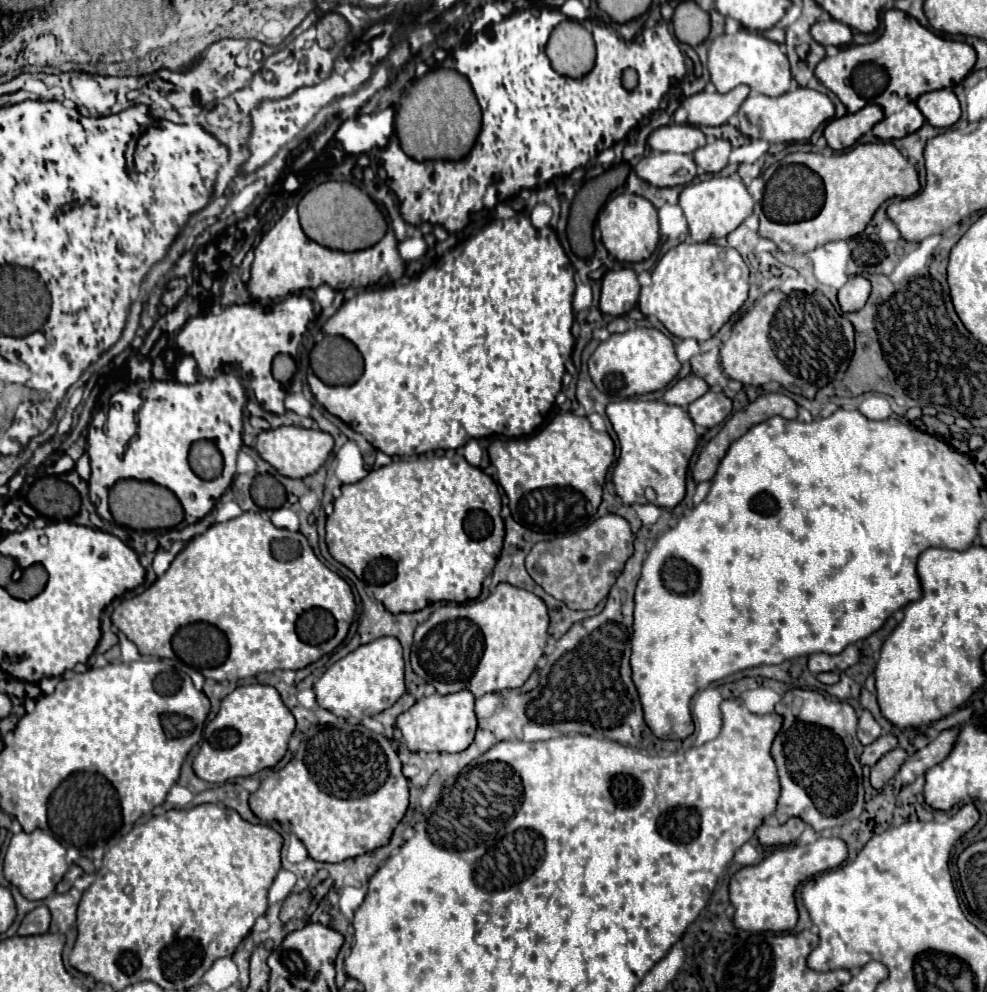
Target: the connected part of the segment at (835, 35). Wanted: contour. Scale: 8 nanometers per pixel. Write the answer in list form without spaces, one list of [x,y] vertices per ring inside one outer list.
[[[820,20],[812,26],[810,32],[812,32],[814,40],[824,46],[846,46],[852,42],[850,26],[846,26],[838,20]]]

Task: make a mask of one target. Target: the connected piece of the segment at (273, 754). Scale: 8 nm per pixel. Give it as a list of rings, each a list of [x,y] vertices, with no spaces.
[[[266,684],[238,686],[222,700],[216,718],[206,724],[200,752],[194,758],[194,772],[206,782],[222,784],[232,778],[252,776],[264,768],[272,768],[286,754],[294,728],[296,720],[276,688]]]

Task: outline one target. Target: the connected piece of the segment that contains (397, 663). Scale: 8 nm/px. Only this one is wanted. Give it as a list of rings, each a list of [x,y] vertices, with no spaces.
[[[384,636],[334,662],[314,684],[318,704],[340,718],[376,716],[390,708],[404,694],[404,658],[402,644],[394,636]]]

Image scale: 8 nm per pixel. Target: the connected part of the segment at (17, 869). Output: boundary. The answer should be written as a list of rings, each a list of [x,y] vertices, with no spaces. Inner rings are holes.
[[[36,830],[30,834],[20,832],[20,834],[12,836],[12,840],[8,844],[6,860],[4,860],[4,876],[10,884],[18,886],[20,892],[28,900],[44,900],[44,898],[52,896],[56,890],[56,884],[62,880],[66,870],[68,870],[66,848],[54,836],[46,834],[44,830]]]

